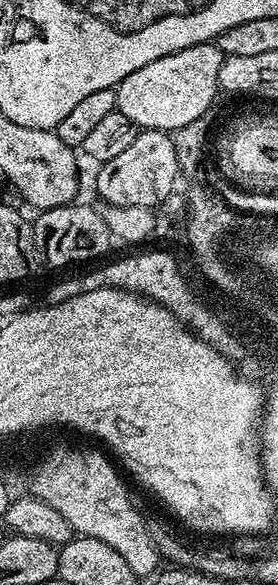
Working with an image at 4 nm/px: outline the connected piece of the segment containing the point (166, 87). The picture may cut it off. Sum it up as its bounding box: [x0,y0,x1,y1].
[116,42,224,130]

